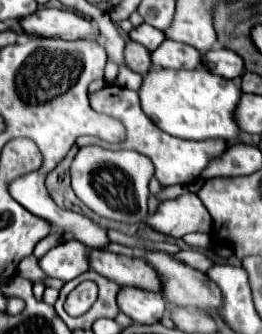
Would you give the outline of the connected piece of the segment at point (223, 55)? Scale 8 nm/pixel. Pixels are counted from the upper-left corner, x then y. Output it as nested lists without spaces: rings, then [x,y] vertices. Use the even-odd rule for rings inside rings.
[[[210,49],[202,57],[202,63],[208,71],[212,71],[224,79],[238,79],[244,71],[242,57],[230,49]]]

